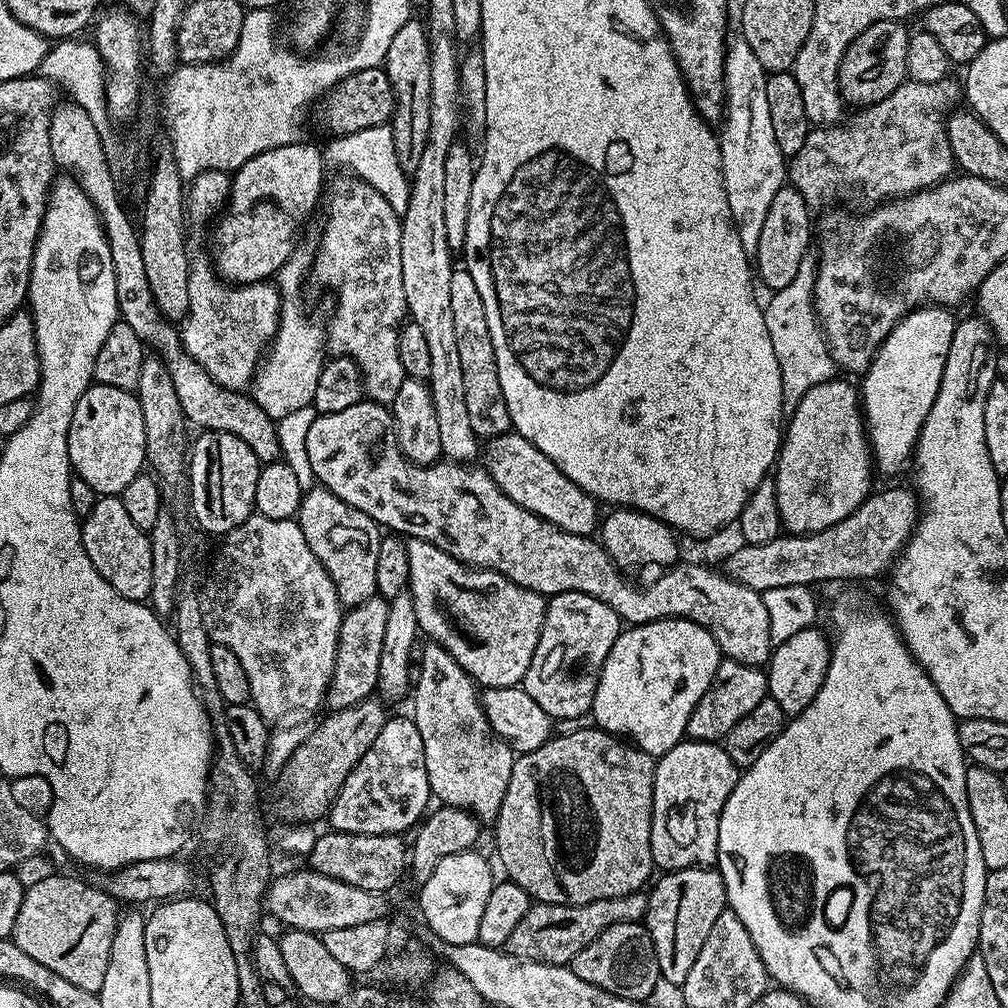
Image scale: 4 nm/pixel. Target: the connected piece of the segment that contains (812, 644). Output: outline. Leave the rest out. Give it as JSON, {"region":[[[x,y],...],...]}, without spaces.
{"region":[[[813,626],[794,634],[786,642],[775,645],[772,655],[766,665],[768,673],[768,696],[782,706],[785,717],[796,716],[818,694],[822,682],[826,678],[828,663],[832,657],[829,637],[819,632],[819,627]]]}

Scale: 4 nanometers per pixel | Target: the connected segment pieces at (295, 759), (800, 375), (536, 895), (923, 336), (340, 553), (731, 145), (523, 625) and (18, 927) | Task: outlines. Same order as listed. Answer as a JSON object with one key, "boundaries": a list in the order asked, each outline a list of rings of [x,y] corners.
{"boundaries":[[[[369,698],[337,712],[329,711],[328,717],[317,723],[310,738],[306,738],[306,742],[302,742],[302,746],[298,750],[294,750],[294,754],[286,762],[283,772],[278,776],[280,792],[284,795],[285,806],[288,807],[289,817],[287,819],[289,821],[316,822],[312,820],[318,819],[319,816],[320,819],[327,817],[332,800],[338,794],[338,790],[344,785],[348,775],[358,766],[362,754],[366,754],[366,750],[370,750],[370,746],[374,746],[374,738],[378,738],[378,734],[382,734],[382,726],[390,719],[389,713],[384,713],[383,707],[385,708],[385,705],[379,699]]],[[[809,258],[798,266],[798,275],[790,286],[772,292],[763,305],[766,318],[766,334],[770,334],[770,346],[774,346],[774,358],[778,358],[778,370],[782,370],[782,394],[785,409],[791,410],[806,394],[822,382],[833,379],[838,369],[824,339],[824,331],[816,318],[816,307],[812,304],[812,291],[816,285],[817,261]]],[[[544,744],[538,750],[517,755],[512,761],[510,786],[506,786],[506,798],[498,810],[496,827],[496,852],[504,867],[504,876],[513,880],[522,890],[526,890],[533,901],[542,904],[572,904],[552,856],[548,856],[548,840],[544,840],[544,788],[540,788],[540,756]]],[[[925,306],[915,308],[910,315],[903,316],[884,339],[883,346],[876,351],[872,365],[863,373],[864,385],[861,383],[858,391],[874,468],[879,475],[881,472],[884,476],[896,476],[907,468],[909,471],[913,463],[916,443],[926,422],[926,414],[930,414],[930,406],[934,406],[934,398],[940,389],[946,358],[950,354],[950,342],[958,323],[957,317],[952,317],[948,312],[951,311],[944,306]]],[[[323,486],[305,491],[300,499],[298,523],[306,534],[306,542],[310,542],[310,550],[314,550],[326,574],[330,574],[334,590],[345,609],[353,608],[366,598],[377,595],[374,565],[378,563],[381,525],[368,519],[362,510],[342,502],[342,498]]],[[[742,34],[729,35],[726,40],[724,49],[724,91],[726,99],[724,101],[724,114],[722,117],[722,125],[724,129],[719,129],[720,137],[720,153],[722,154],[722,170],[724,171],[724,185],[726,186],[726,194],[730,202],[730,214],[734,226],[738,230],[738,238],[742,238],[742,246],[746,250],[749,258],[755,257],[756,247],[758,246],[758,238],[762,234],[762,225],[766,223],[766,213],[770,211],[770,202],[774,202],[774,194],[778,194],[778,190],[785,187],[786,184],[786,158],[782,154],[782,150],[778,146],[778,138],[774,138],[774,122],[770,122],[770,102],[766,102],[766,82],[769,73],[765,72],[762,62],[758,62],[758,58],[754,54],[754,50],[750,50],[750,42],[746,42],[746,38]]],[[[409,539],[406,558],[410,564],[407,593],[414,602],[421,633],[433,644],[440,644],[470,674],[481,689],[515,688],[523,681],[526,670],[534,658],[538,638],[544,621],[545,597],[539,592],[518,586],[510,578],[488,568],[473,568],[461,564],[450,554],[438,550],[425,540]]],[[[57,874],[38,882],[38,886],[25,888],[22,910],[18,910],[10,936],[34,962],[42,962],[46,970],[54,970],[54,974],[74,982],[74,986],[82,986],[82,990],[99,994],[106,966],[113,959],[116,908],[117,901],[103,887],[91,888],[84,880]]]]}

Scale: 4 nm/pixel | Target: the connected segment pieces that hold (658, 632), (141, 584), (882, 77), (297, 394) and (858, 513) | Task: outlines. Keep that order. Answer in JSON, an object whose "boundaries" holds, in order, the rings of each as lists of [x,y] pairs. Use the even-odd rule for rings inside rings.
{"boundaries":[[[[669,618],[625,627],[600,671],[591,719],[596,719],[595,727],[627,738],[653,758],[664,756],[685,739],[690,714],[712,684],[721,659],[718,642],[689,620]]],[[[100,496],[96,504],[90,510],[90,514],[83,517],[82,527],[80,529],[82,546],[98,574],[122,594],[122,598],[130,598],[141,602],[147,601],[150,594],[150,542],[148,533],[144,532],[138,526],[134,526],[134,521],[130,518],[130,513],[126,511],[126,506],[122,506],[119,496]]],[[[879,20],[850,44],[839,66],[840,94],[847,105],[865,108],[889,97],[907,79],[906,55],[911,33],[906,24]]],[[[297,243],[293,252],[286,258],[285,264],[280,267],[274,275],[274,283],[280,290],[282,303],[280,306],[280,327],[276,330],[276,336],[272,339],[270,349],[266,357],[261,361],[253,376],[250,385],[250,394],[261,408],[274,421],[295,412],[299,408],[311,405],[315,387],[318,384],[318,376],[326,363],[327,333],[323,323],[315,322],[308,314],[304,304],[304,279],[307,281],[310,276],[311,264],[308,262],[308,248],[301,248]]],[[[911,487],[873,491],[842,522],[806,536],[781,534],[774,542],[741,543],[724,560],[722,571],[734,582],[764,593],[777,586],[817,586],[831,580],[868,580],[889,571],[908,544],[922,515],[922,505]]]]}

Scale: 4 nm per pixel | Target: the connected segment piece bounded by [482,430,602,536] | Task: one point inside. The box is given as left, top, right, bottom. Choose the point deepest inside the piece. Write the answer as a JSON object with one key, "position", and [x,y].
{"position":[522,472]}

